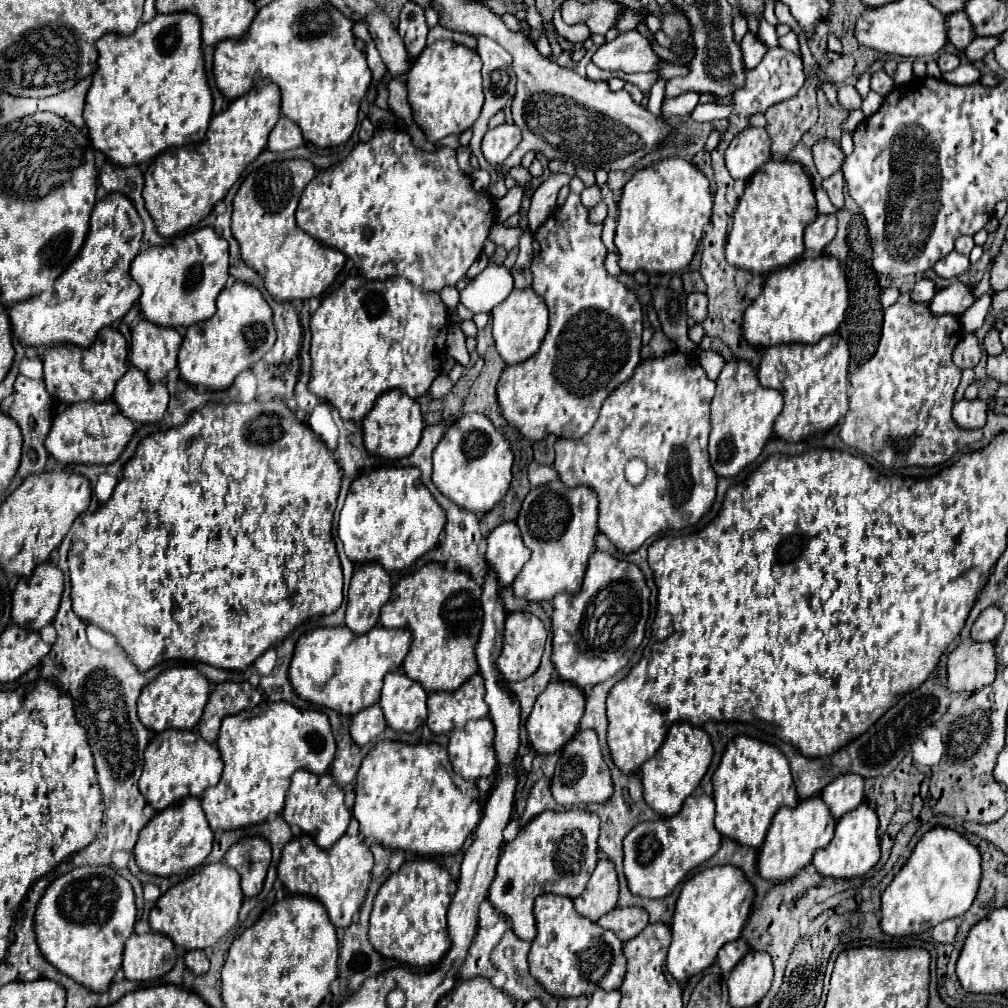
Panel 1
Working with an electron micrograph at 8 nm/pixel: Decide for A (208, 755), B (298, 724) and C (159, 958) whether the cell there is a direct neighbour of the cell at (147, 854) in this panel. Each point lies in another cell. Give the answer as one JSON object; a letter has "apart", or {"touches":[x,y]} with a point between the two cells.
{"A":{"touches":[179,800]},"B":{"touches":[206,817]},"C":"apart"}

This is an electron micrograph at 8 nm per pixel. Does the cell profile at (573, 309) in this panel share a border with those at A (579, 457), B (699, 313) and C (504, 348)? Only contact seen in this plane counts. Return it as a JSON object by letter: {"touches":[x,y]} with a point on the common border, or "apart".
{"A":{"touches":[602,407]},"B":"apart","C":{"touches":[545,333]}}

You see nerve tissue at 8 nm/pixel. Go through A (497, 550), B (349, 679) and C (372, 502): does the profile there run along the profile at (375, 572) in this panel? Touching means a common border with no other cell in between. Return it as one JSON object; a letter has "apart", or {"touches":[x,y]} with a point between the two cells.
{"A":"apart","B":{"touches":[355,632]},"C":{"touches":[375,562]}}

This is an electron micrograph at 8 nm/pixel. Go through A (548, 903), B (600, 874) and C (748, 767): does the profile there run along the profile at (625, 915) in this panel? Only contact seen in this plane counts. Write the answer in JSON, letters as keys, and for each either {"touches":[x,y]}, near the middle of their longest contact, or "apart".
{"A":{"touches":[609,930]},"B":{"touches":[606,914]},"C":"apart"}

